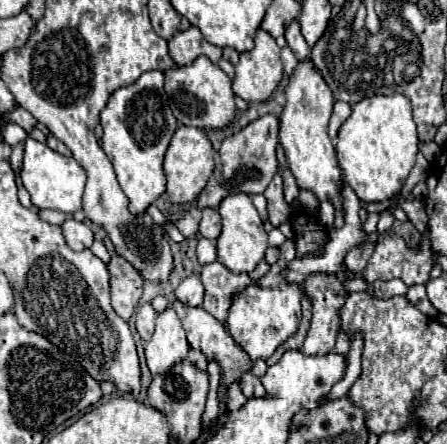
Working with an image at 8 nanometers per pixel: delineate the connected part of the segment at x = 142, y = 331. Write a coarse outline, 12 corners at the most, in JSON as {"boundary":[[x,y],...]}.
{"boundary":[[149,303],[139,307],[135,329],[143,341],[153,335],[157,313]]}

